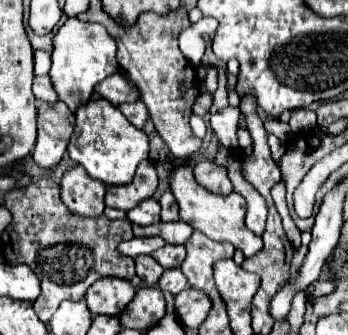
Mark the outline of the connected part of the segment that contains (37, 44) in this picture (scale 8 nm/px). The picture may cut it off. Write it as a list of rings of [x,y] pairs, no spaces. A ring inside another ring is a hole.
[[[29,21],[25,23],[25,29],[27,29],[27,37],[29,37],[29,41],[31,41],[31,47],[33,47],[35,51],[37,51],[37,49],[51,51],[51,41],[53,41],[55,33],[53,33],[53,35],[47,35],[47,37],[39,37],[39,35],[35,35],[35,33],[33,33],[33,29],[29,27]]]

